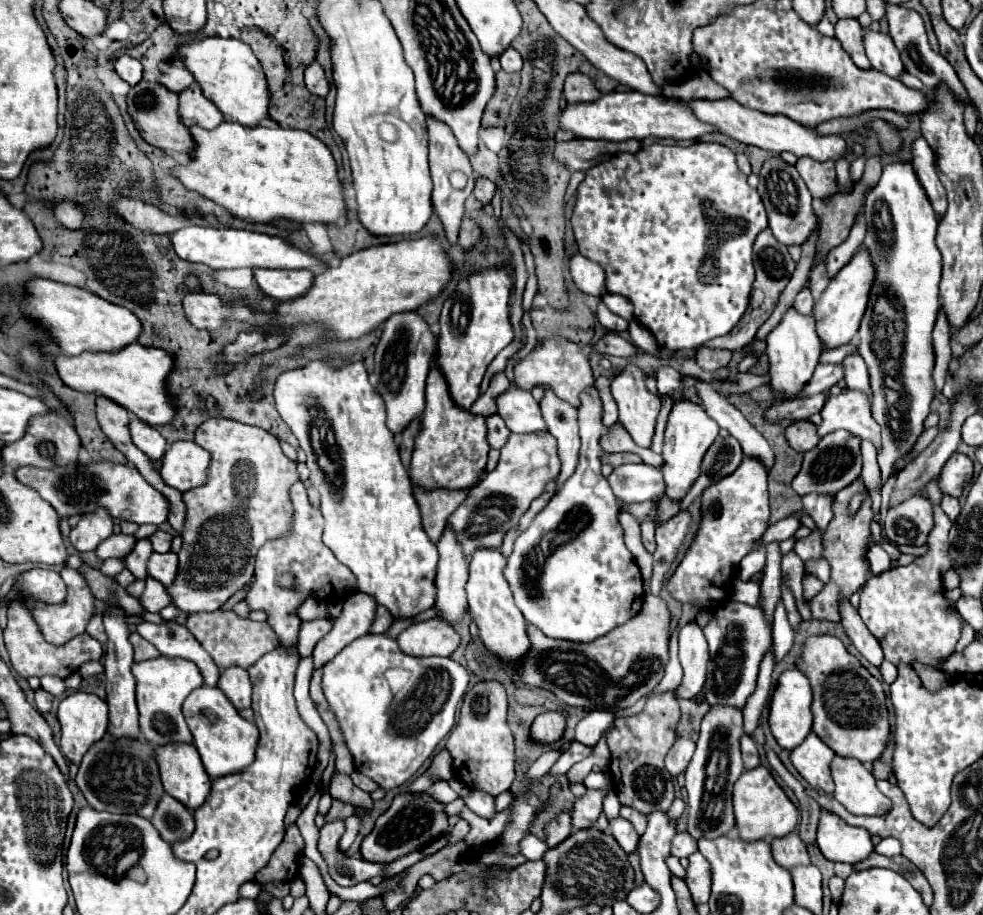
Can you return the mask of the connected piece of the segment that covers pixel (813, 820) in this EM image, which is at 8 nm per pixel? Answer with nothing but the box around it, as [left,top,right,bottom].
[786,776,820,846]

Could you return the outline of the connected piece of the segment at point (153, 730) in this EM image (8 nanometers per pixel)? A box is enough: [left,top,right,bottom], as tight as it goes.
[132,656,204,746]

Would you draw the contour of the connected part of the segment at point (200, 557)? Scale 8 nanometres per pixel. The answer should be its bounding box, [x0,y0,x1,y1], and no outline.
[166,418,298,616]

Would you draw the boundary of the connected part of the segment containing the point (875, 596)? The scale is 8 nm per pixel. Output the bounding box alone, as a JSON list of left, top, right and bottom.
[860,506,964,670]

